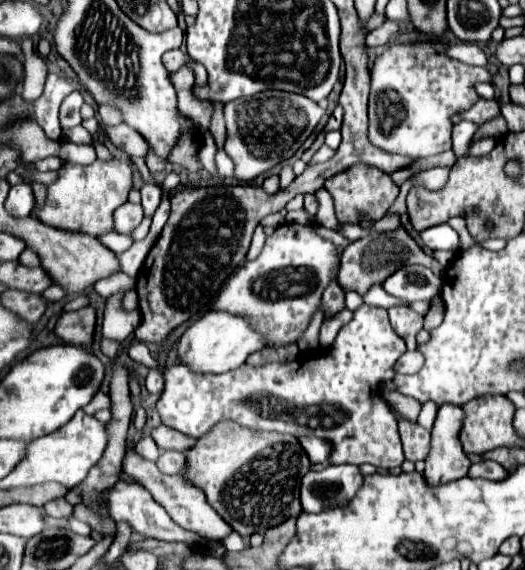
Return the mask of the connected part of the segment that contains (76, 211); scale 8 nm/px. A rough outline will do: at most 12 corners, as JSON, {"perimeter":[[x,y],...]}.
{"perimeter":[[130,162],[66,164],[38,220],[102,236],[132,188]]}

